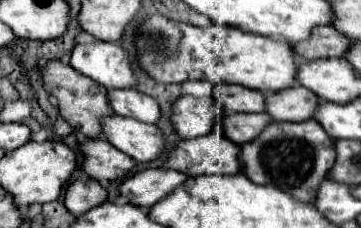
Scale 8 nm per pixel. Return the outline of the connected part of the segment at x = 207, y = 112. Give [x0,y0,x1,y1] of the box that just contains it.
[174,95,222,139]

